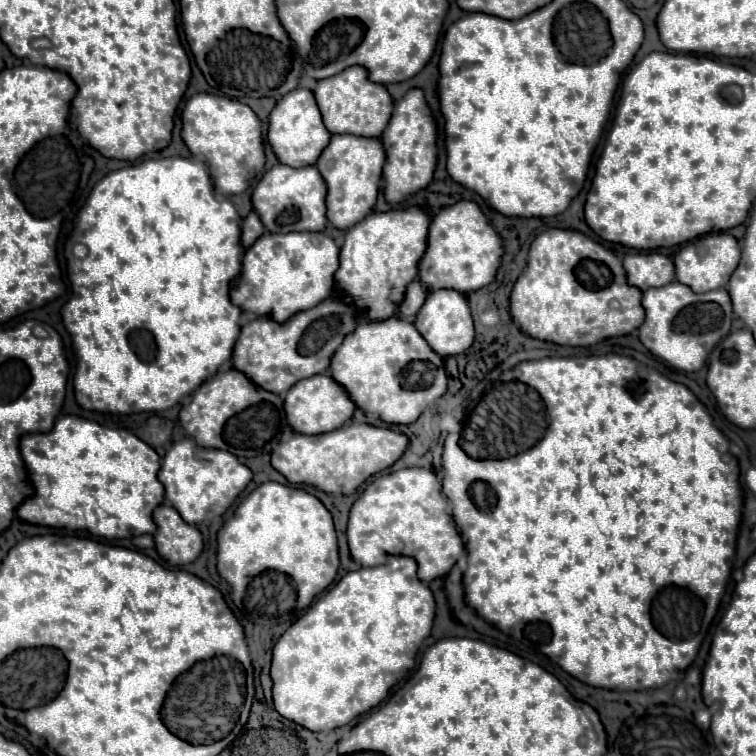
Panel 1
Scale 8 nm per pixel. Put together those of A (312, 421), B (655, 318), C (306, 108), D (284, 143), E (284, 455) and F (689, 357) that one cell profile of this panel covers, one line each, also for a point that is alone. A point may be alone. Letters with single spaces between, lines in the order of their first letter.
A
B F
C D
E

